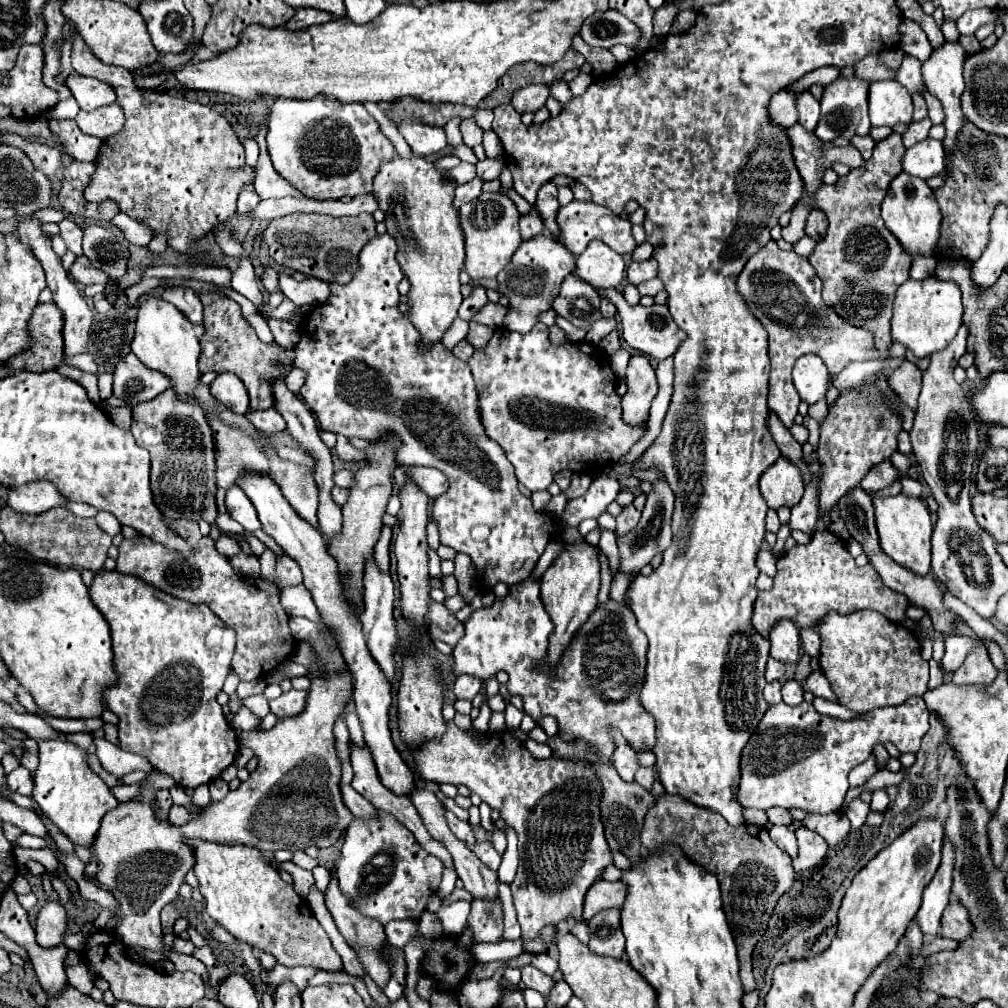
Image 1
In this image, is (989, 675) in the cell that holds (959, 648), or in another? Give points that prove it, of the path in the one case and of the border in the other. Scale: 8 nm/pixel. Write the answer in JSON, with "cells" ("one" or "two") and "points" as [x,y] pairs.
{"cells":"two","points":[[950,675],[952,673],[955,673],[963,665],[963,662],[967,659],[969,652],[976,646],[977,642]]}

